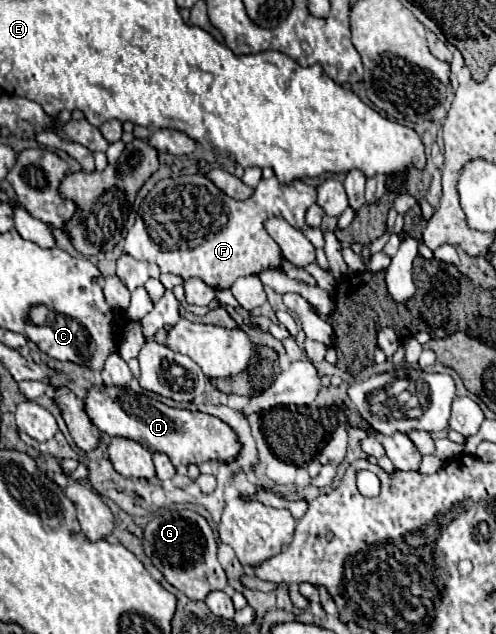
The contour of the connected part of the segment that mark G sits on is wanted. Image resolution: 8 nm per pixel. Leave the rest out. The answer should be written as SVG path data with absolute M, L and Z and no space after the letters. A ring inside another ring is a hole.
M164 509L144 529L144 553L164 579L188 599L204 601L210 591L226 589L226 573L216 559L216 535L208 521L190 509ZM186 551L186 563L184 563Z

